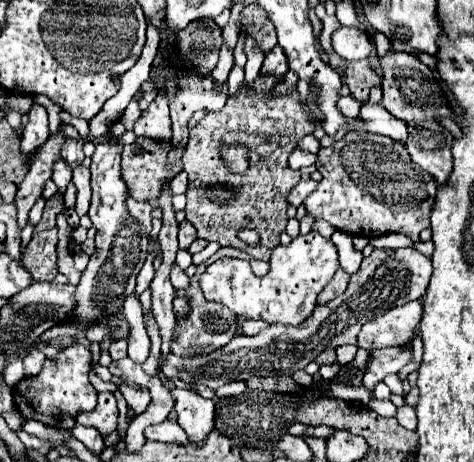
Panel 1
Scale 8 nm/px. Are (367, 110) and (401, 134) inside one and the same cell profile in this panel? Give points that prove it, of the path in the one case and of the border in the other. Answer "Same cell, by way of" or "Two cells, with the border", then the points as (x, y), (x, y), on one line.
Same cell, by way of (383, 122)

